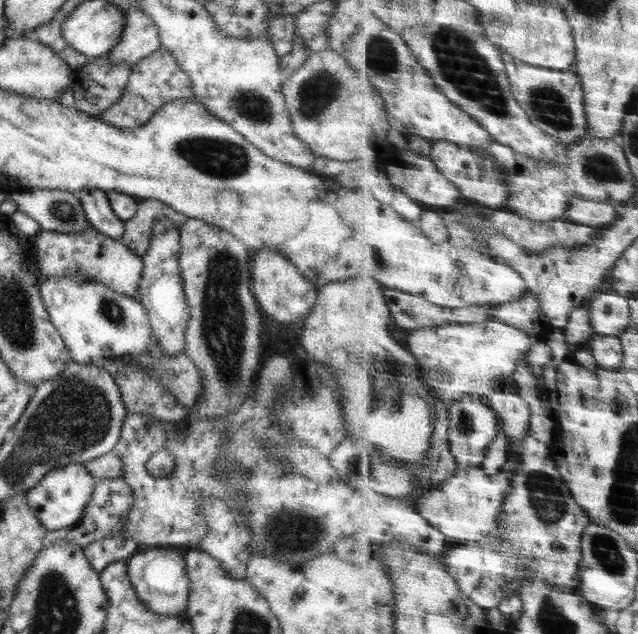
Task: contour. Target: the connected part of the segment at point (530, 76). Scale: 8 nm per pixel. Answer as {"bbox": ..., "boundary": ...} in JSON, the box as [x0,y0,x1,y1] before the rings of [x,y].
{"bbox":[504,51,590,144],"boundary":[[[504,51],[513,93],[526,113],[542,130],[562,142],[573,144],[588,135],[590,121],[586,110],[586,89],[576,69],[554,70],[524,62]]]}

